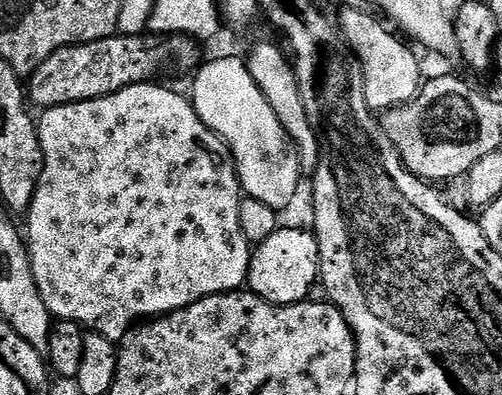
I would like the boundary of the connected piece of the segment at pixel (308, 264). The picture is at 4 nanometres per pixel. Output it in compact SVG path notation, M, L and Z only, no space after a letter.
M282 226L267 241L256 244L249 260L248 290L253 294L286 307L292 303L303 303L308 300L309 290L319 283L319 249L317 237L312 230L300 231L297 227Z

